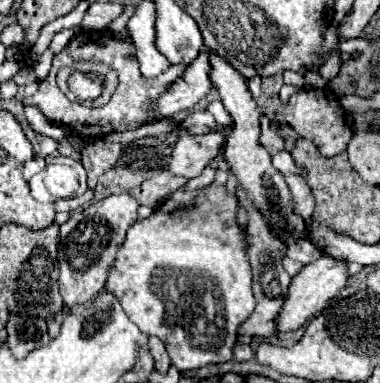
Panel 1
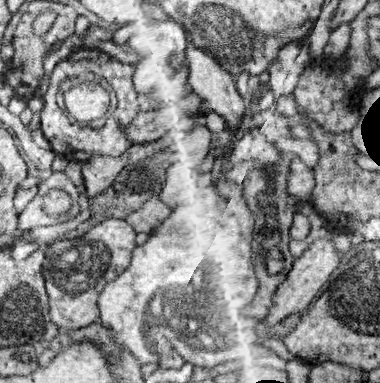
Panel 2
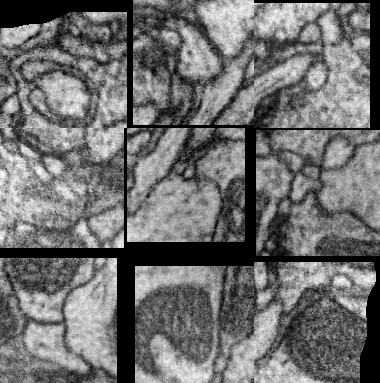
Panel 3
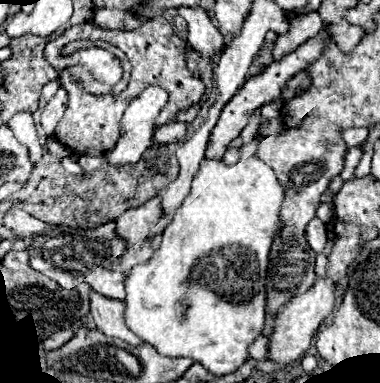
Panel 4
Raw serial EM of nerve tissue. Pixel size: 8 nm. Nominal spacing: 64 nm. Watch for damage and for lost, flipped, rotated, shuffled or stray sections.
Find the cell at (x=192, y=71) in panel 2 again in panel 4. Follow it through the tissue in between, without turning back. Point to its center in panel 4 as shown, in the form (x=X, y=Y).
(x=204, y=38)

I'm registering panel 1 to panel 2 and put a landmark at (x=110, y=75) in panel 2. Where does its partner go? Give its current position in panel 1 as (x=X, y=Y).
(x=115, y=53)

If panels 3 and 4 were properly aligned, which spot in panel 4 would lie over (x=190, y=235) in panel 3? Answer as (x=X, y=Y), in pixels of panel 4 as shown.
(x=250, y=219)

